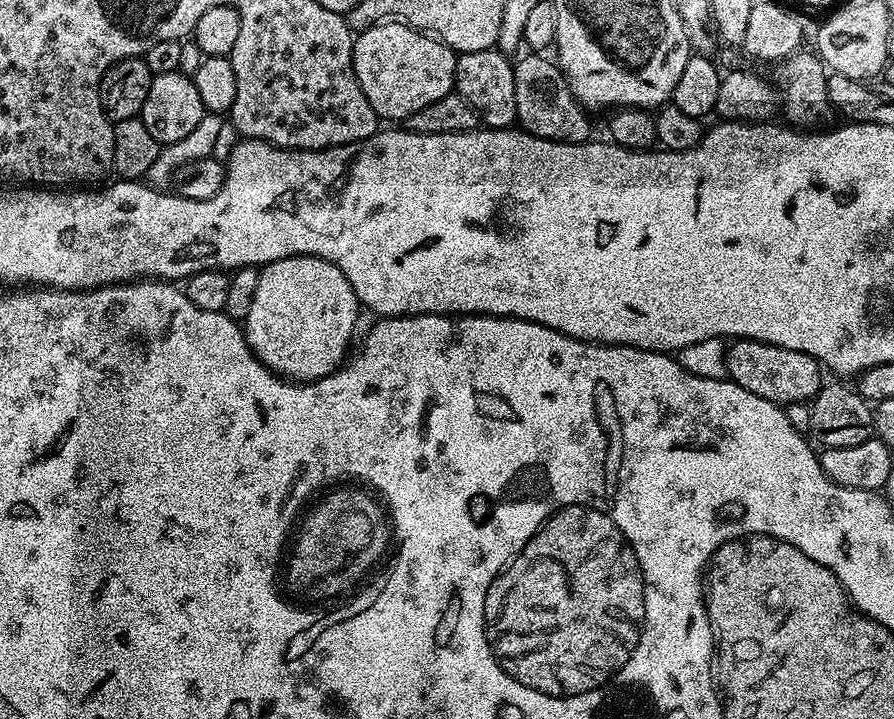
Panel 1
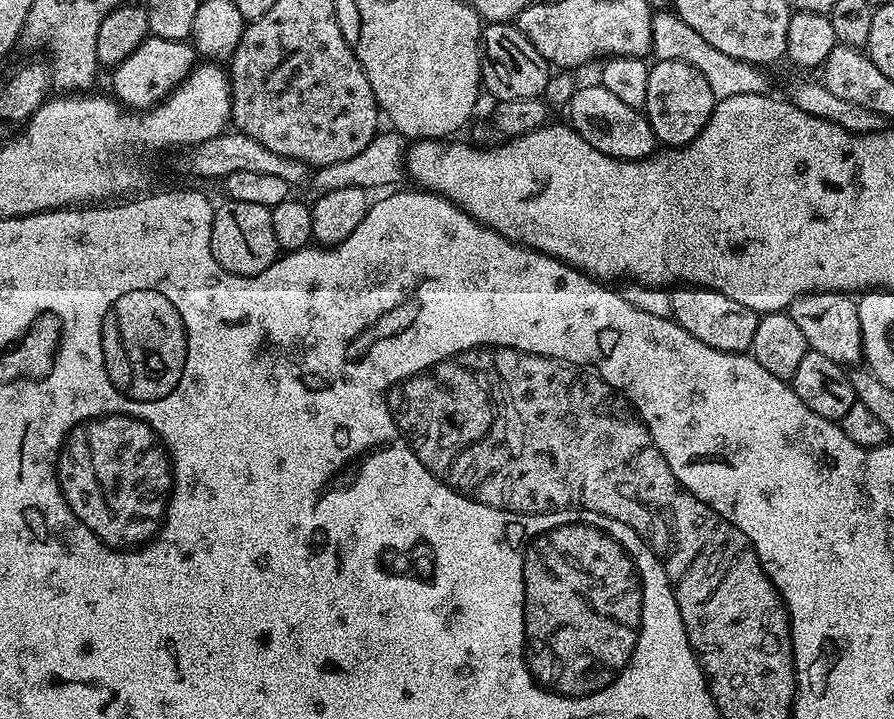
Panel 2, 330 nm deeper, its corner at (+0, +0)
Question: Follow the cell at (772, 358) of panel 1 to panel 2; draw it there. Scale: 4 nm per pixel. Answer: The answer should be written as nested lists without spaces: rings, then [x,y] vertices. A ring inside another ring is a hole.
[[[680,286],[672,292],[674,310],[672,319],[686,334],[698,338],[698,342],[706,342],[706,346],[714,346],[714,350],[723,352],[747,353],[754,342],[754,330],[758,328],[760,316],[750,306],[742,306],[742,302],[734,302],[734,298],[726,298],[726,294],[718,294],[709,288]]]

